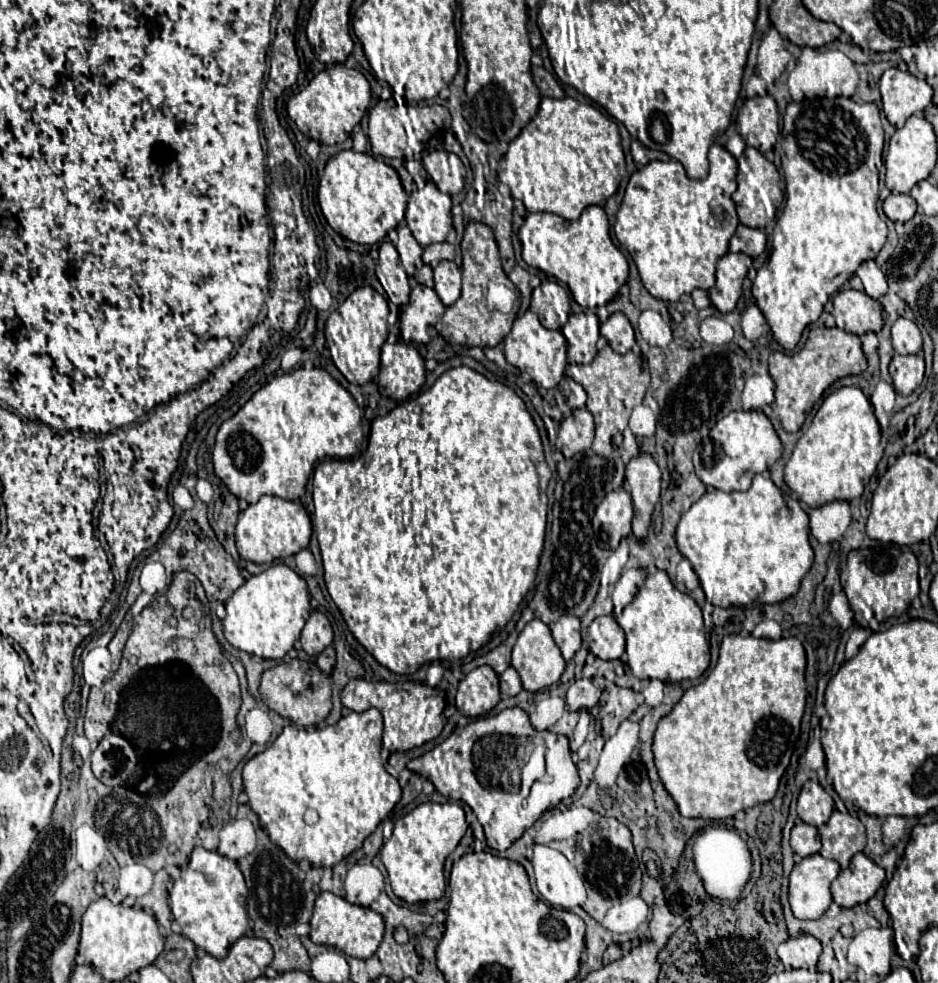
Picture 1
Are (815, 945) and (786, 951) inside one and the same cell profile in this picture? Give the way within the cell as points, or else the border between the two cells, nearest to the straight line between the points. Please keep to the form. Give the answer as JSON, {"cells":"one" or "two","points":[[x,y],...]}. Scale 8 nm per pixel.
{"cells":"one","points":[[801,955]]}

